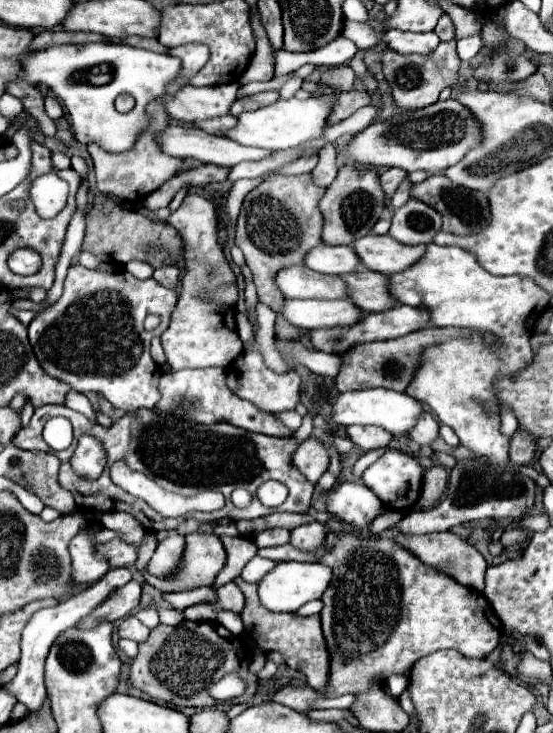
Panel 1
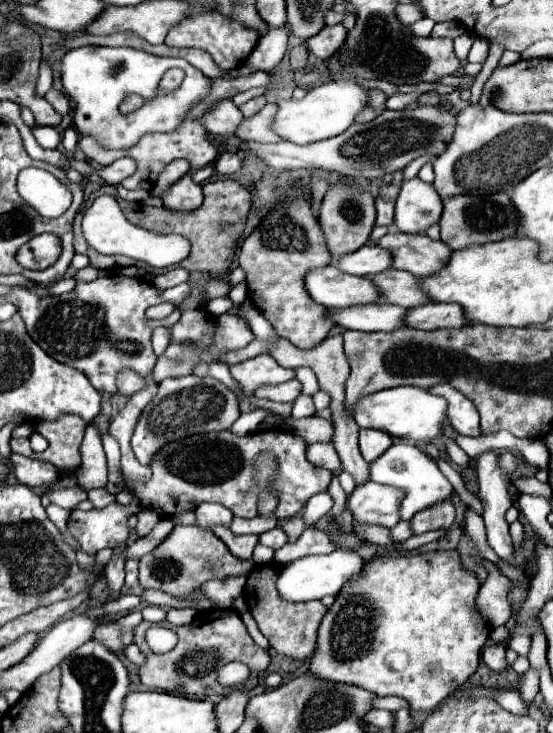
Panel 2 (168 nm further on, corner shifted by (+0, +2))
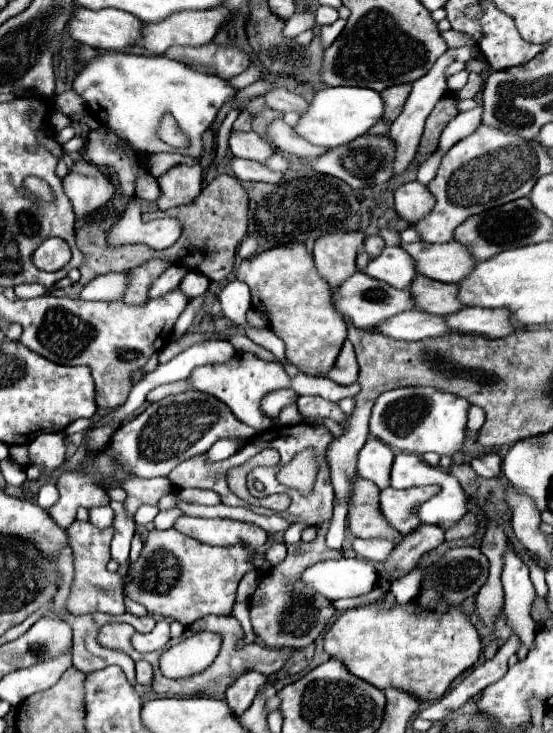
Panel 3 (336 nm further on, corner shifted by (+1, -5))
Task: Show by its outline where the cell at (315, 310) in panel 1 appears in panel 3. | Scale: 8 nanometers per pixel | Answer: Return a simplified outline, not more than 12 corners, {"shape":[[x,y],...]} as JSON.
{"shape":[[400,312],[376,326],[396,340],[450,334],[444,316]]}

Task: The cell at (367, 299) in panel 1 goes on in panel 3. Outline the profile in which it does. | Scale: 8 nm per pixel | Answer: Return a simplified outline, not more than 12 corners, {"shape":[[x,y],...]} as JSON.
{"shape":[[416,276],[408,286],[416,308],[446,316],[462,308],[456,284]]}

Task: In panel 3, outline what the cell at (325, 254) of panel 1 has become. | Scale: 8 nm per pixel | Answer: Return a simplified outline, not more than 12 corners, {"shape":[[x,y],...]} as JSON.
{"shape":[[386,246],[362,272],[408,288],[414,260],[398,246]]}

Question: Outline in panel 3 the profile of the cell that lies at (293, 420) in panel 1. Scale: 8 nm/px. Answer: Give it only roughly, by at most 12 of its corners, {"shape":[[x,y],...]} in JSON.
{"shape":[[244,438],[218,440],[208,450],[208,460],[232,456]]}

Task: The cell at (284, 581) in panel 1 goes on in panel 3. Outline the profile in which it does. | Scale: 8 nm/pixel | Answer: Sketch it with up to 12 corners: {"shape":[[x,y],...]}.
{"shape":[[362,558],[324,560],[302,584],[328,600],[374,590],[378,574]]}

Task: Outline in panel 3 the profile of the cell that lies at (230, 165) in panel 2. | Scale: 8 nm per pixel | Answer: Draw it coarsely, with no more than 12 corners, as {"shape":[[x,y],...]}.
{"shape":[[232,158],[230,170],[238,180],[278,182],[260,162]]}

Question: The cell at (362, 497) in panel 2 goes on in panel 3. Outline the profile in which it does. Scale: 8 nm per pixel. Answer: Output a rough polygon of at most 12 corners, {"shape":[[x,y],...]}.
{"shape":[[438,486],[384,488],[380,512],[408,534],[420,526],[416,508]]}

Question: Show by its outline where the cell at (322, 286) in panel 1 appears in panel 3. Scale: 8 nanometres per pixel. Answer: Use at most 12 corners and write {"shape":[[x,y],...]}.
{"shape":[[356,272],[332,304],[356,328],[372,330],[414,308],[408,290]]}

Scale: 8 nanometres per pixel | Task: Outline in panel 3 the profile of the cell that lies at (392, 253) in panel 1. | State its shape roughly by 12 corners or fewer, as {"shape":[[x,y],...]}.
{"shape":[[458,242],[400,244],[416,270],[460,282],[476,260]]}

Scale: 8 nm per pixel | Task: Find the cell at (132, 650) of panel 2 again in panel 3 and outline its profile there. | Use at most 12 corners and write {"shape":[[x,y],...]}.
{"shape":[[136,662],[136,682],[148,686],[152,682],[152,666]]}

